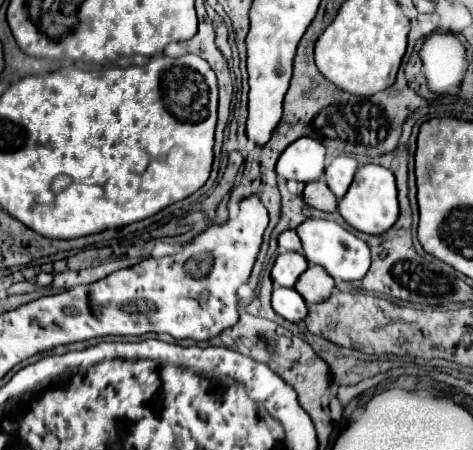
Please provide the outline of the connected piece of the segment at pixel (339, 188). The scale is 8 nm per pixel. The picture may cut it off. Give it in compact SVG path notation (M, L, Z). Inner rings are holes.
M338 156L326 168L326 184L338 198L344 198L344 194L348 192L348 186L352 184L356 170L358 162L352 156Z

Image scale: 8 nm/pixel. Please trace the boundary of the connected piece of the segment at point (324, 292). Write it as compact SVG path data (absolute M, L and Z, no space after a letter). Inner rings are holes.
M310 266L296 282L294 290L310 304L310 302L324 302L326 298L330 298L334 286L336 286L334 278L324 268Z

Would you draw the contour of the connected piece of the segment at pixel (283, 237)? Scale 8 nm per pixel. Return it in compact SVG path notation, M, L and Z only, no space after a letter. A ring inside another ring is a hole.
M286 230L278 236L280 252L302 252L302 242L294 230Z

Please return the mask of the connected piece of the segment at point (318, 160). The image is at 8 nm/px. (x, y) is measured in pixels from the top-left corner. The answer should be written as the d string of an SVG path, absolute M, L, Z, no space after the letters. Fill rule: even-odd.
M304 136L284 150L276 164L276 172L286 180L298 180L308 184L324 176L324 156L326 148L318 140Z

